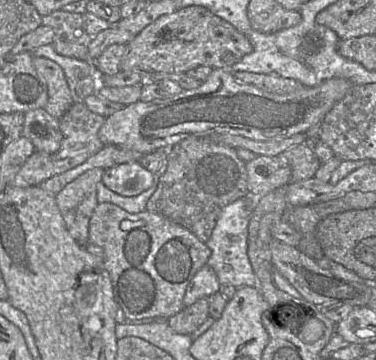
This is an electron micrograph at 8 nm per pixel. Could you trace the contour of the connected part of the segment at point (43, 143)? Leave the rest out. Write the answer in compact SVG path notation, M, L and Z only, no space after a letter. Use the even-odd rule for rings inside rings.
M45 108L30 110L24 115L22 135L32 142L35 151L49 154L57 152L63 140L60 120L51 116Z

